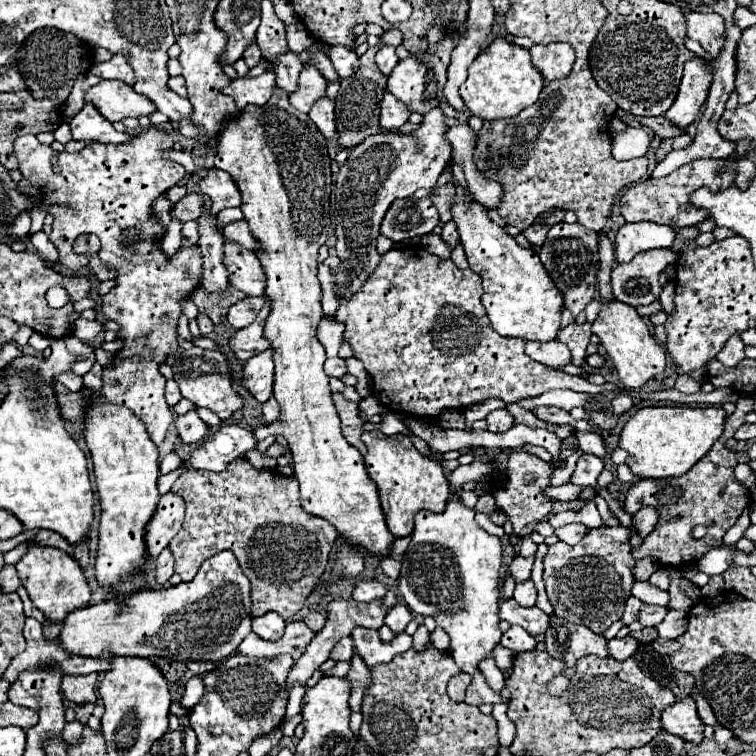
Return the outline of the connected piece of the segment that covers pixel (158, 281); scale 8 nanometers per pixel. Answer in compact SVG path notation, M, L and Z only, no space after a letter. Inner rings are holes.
M140 129L132 133L132 139L118 145L90 143L78 153L62 151L58 155L60 175L52 171L52 149L40 145L34 135L24 135L14 141L14 153L20 161L20 173L24 179L18 183L22 193L36 199L48 213L54 215L52 243L58 249L60 263L72 271L82 269L88 257L76 255L72 245L78 235L94 233L100 237L100 259L118 271L116 287L102 297L104 317L116 321L122 331L118 339L124 347L114 355L114 367L104 369L100 395L116 405L132 409L146 425L152 441L160 445L174 421L172 411L164 399L166 379L160 375L158 365L166 361L178 347L176 321L182 315L180 299L190 297L194 287L202 279L200 247L192 247L188 239L182 239L182 247L174 257L166 257L160 251L156 235L162 225L152 217L152 201L186 175L186 169L166 159L164 153L174 147L172 137L160 129ZM168 315L168 321L162 317Z

